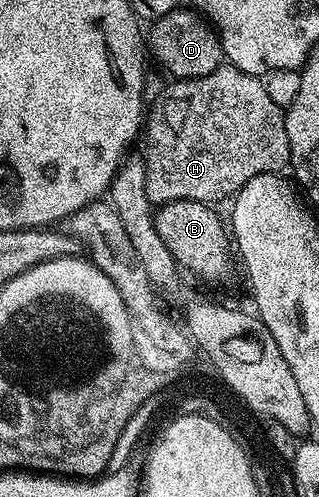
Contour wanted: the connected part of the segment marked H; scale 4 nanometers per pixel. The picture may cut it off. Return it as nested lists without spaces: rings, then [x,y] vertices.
[[[224,63],[212,75],[203,77],[188,77],[185,79],[174,79],[169,82],[171,85],[159,95],[149,106],[148,112],[144,118],[144,141],[146,137],[146,153],[148,161],[148,176],[146,178],[146,190],[151,199],[156,199],[159,206],[174,200],[196,200],[207,203],[216,203],[233,198],[238,190],[248,183],[258,173],[277,173],[285,170],[290,163],[290,148],[288,147],[288,131],[286,130],[286,114],[283,106],[278,106],[278,101],[265,89],[259,78],[253,77],[250,73],[240,71],[234,65]]]

